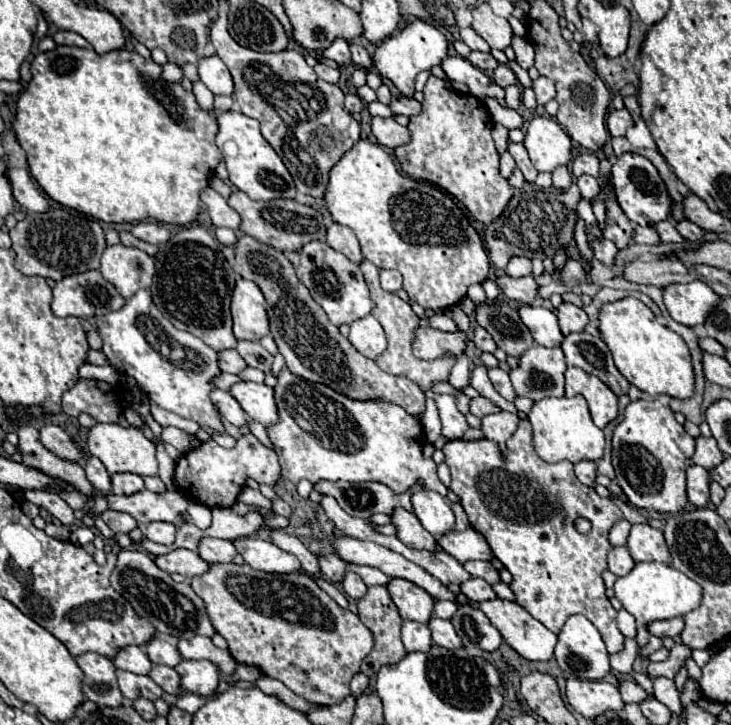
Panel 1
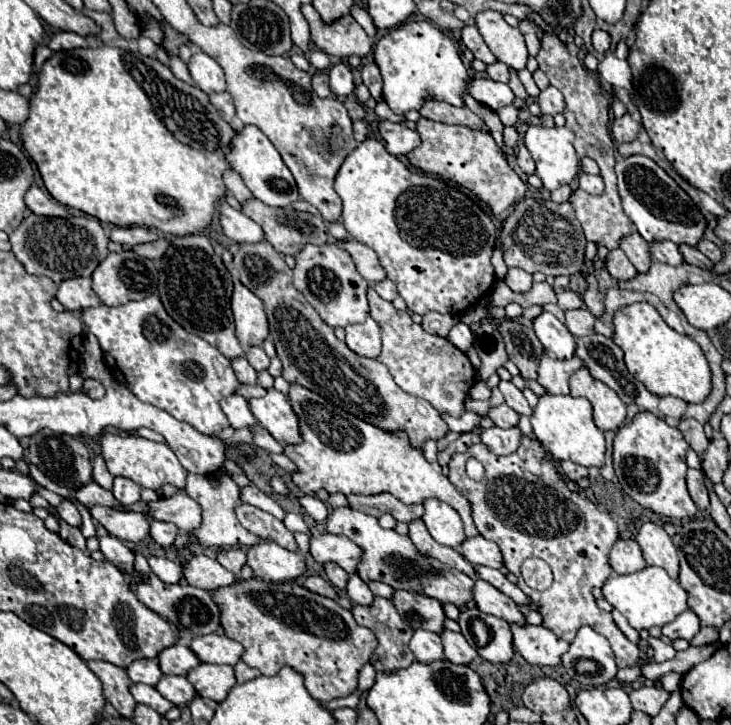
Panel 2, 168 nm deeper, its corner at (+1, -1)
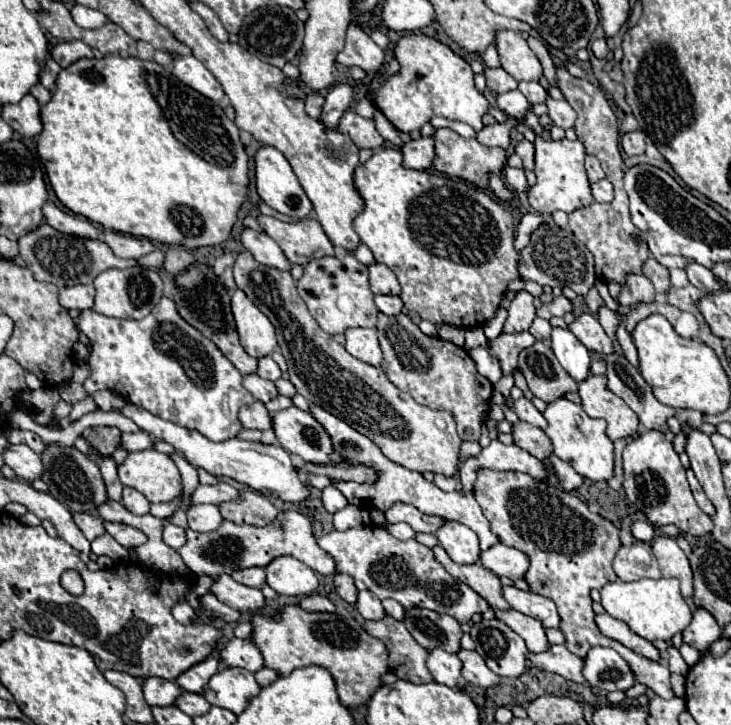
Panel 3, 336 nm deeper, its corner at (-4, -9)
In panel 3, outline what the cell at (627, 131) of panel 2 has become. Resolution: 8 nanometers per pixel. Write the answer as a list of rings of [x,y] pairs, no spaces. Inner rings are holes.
[[[634,130],[634,132],[628,132],[622,136],[622,148],[628,156],[638,156],[638,154],[644,154],[644,134],[640,130]]]

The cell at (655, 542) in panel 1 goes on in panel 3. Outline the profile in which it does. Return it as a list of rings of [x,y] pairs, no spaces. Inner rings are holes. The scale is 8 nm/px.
[[[670,536],[654,538],[652,550],[654,550],[654,556],[656,556],[660,568],[662,568],[662,574],[666,578],[680,580],[680,592],[682,592],[682,596],[690,598],[694,594],[692,568],[690,568],[688,556],[680,550],[676,540],[670,538]]]

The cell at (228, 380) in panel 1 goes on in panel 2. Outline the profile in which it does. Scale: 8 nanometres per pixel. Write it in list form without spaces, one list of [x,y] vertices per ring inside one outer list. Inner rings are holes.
[[[239,384],[235,390],[243,398],[253,398],[253,396],[263,396],[265,390],[261,386],[251,386],[251,384]]]

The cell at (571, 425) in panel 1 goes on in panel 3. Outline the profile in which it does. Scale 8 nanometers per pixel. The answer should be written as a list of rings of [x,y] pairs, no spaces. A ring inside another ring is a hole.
[[[558,398],[550,402],[544,410],[544,418],[548,422],[546,434],[554,444],[554,454],[564,462],[572,464],[574,470],[588,480],[610,480],[614,476],[614,446],[606,436],[606,422],[590,418],[580,404],[574,404],[566,398]]]

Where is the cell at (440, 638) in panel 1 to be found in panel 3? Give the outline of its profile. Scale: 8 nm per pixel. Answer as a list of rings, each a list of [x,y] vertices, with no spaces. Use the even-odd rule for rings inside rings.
[[[460,650],[458,658],[462,660],[464,668],[462,668],[462,678],[464,682],[470,682],[478,688],[494,688],[500,684],[500,676],[494,674],[486,662],[482,660],[482,656],[478,652],[470,652],[470,650]]]

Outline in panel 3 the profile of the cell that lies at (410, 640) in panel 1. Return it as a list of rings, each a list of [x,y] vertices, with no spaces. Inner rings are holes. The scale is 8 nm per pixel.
[[[430,650],[428,670],[432,672],[432,676],[438,684],[444,684],[450,688],[460,686],[462,662],[458,660],[456,654],[448,654],[446,650]]]

